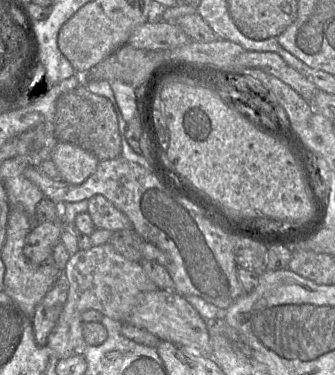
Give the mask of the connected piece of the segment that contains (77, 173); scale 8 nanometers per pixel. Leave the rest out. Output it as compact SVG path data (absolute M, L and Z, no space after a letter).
M58 142L50 153L63 181L79 185L94 173L98 158L83 148L68 142Z

